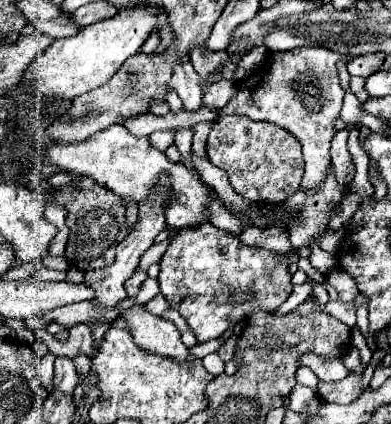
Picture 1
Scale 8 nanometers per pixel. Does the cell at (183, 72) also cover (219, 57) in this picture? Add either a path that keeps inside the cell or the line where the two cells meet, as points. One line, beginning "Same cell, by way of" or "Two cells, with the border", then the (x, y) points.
Two cells, with the border (189, 58), (191, 64), (194, 66), (194, 69), (196, 70), (196, 73), (200, 75), (200, 77), (205, 82)

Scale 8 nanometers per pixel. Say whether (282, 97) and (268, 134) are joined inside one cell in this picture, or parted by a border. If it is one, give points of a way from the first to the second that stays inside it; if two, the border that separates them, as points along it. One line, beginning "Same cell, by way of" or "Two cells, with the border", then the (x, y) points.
Two cells, with the border (221, 114), (245, 115), (254, 121), (273, 123), (283, 127), (285, 130), (291, 131), (301, 143), (305, 161), (305, 173), (302, 177), (301, 190)

